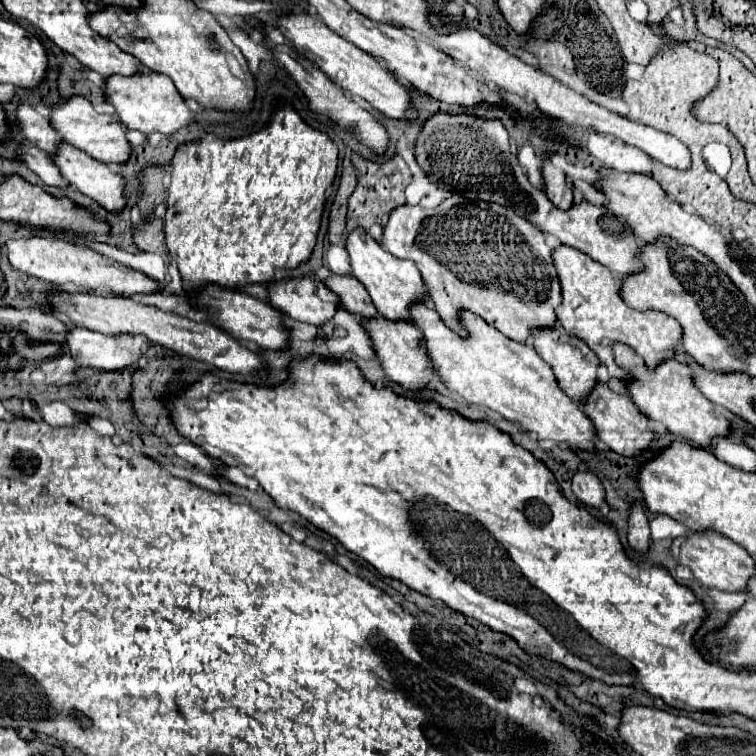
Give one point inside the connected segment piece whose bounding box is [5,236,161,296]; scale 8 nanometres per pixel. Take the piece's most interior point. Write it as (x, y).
(60, 263)

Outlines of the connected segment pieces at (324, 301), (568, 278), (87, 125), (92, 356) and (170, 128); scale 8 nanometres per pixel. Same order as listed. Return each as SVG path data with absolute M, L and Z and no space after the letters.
M317 278L273 280L267 284L269 304L299 322L323 326L333 318L339 298Z
M561 244L553 250L553 262L557 266L557 276L561 282L561 306L557 306L557 324L591 346L591 350L607 366L609 378L629 380L629 374L623 372L613 360L611 344L615 340L631 346L647 362L647 366L655 366L665 358L673 358L673 352L681 338L681 326L675 318L657 310L641 312L629 308L619 298L619 282L611 274L611 270L599 266L599 262L595 262L587 254L581 254L581 250L573 250L571 246Z
M69 96L65 100L59 100L55 104L51 104L51 112L49 112L49 122L53 126L53 130L57 130L61 134L61 138L79 148L85 150L89 156L93 156L99 162L107 162L107 164L121 164L129 158L129 142L125 138L125 130L119 124L119 120L115 116L107 116L107 114L97 114L93 110L93 104L89 98L85 96Z
M73 326L65 338L75 364L99 370L117 370L135 364L141 356L141 346L149 342L143 336L109 336L77 326Z
M141 70L141 74L133 74L133 78L125 76L113 76L105 78L105 100L115 108L115 114L119 120L143 134L147 132L161 132L165 136L177 132L179 128L185 128L193 116L191 110L185 106L181 94L177 94L177 88L165 74L157 74L151 70Z

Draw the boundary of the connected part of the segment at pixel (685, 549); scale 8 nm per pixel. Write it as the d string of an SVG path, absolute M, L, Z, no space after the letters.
M715 530L689 532L679 546L679 564L687 566L693 576L709 588L725 590L725 592L741 592L751 576L755 576L755 560L733 540L717 534Z

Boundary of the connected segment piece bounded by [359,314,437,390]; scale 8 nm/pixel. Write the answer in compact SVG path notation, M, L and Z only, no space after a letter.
M377 314L373 318L359 316L359 322L365 328L365 332L369 334L373 348L375 348L375 356L381 364L381 370L385 372L385 376L389 380L399 382L407 390L419 390L423 386L435 388L435 384L437 384L435 374L425 374L427 370L431 370L431 364L425 356L421 330L417 330L413 324L409 324L405 320L387 320L381 314Z

